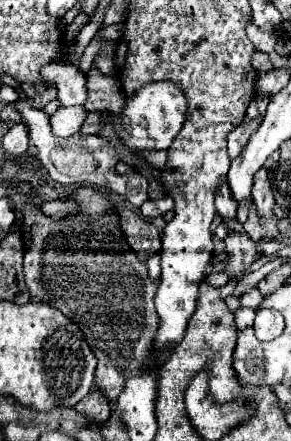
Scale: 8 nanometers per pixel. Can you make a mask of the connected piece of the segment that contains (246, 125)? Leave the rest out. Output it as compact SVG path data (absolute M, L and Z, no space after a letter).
M245 117L245 119L241 121L241 125L237 125L237 127L227 135L227 143L229 143L229 157L231 157L231 159L235 159L235 157L243 151L245 143L247 143L247 141L249 141L249 137L257 131L259 123L261 123L261 119L259 119L259 117L255 117L255 119Z

